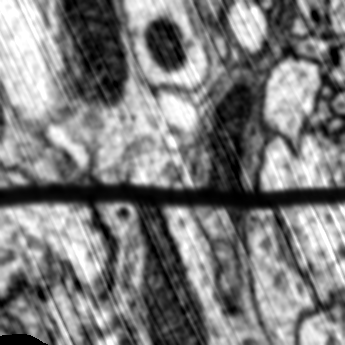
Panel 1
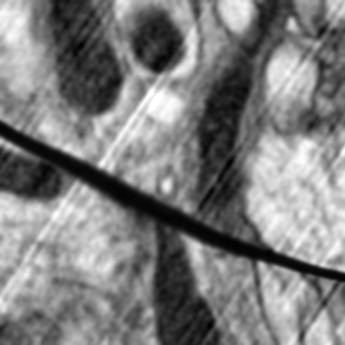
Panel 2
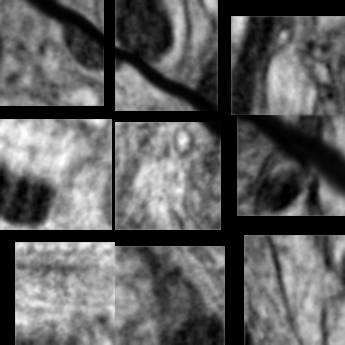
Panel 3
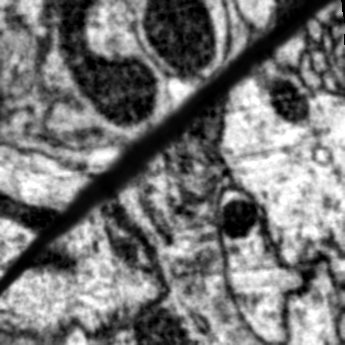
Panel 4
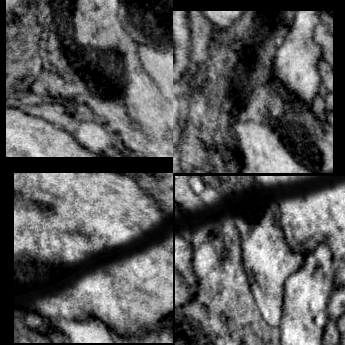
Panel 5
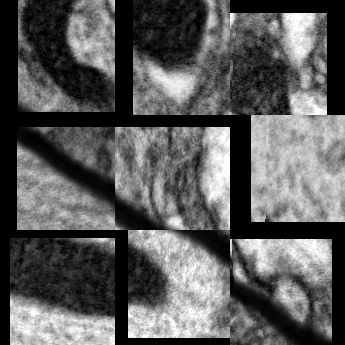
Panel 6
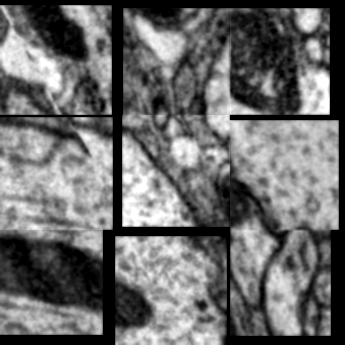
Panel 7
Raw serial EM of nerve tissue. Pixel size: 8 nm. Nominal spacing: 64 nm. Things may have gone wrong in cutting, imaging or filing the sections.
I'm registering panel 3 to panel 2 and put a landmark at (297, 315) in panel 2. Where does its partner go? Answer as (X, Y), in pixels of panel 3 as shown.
(321, 314)

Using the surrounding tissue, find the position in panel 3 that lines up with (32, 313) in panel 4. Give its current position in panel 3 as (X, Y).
(52, 327)

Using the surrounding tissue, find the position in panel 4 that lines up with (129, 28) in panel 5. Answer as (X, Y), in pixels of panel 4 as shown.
(152, 50)

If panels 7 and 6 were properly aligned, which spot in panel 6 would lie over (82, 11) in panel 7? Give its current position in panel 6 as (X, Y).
(95, 53)

